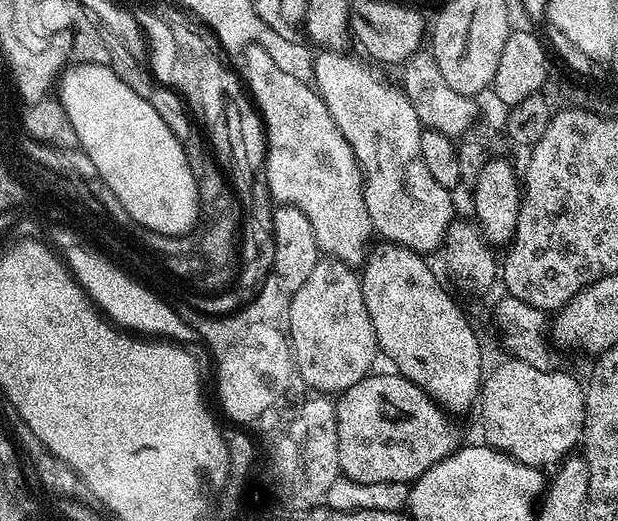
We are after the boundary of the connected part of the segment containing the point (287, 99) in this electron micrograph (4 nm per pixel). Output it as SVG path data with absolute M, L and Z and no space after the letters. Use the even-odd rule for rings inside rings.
M260 44L246 45L242 52L243 72L241 71L241 76L245 81L245 88L250 99L258 109L259 115L262 116L266 133L265 179L270 195L275 200L279 199L280 205L301 210L301 214L309 218L320 253L345 262L353 269L358 269L366 261L367 253L372 247L373 229L369 210L365 206L363 170L359 167L349 142L345 142L325 102L308 81L293 78L293 74L285 74L285 70L279 69L273 63L273 58L265 54Z

